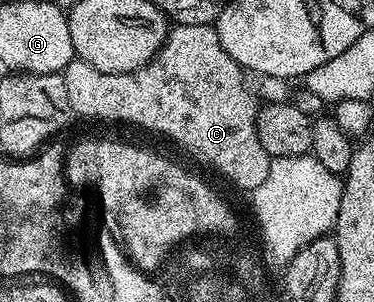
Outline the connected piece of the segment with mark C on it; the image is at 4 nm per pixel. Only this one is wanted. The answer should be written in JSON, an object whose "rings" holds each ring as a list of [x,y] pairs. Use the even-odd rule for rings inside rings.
{"rings":[[[172,25],[162,48],[133,72],[110,74],[93,68],[87,62],[72,60],[61,73],[65,88],[69,91],[72,115],[100,118],[103,122],[128,122],[131,126],[164,134],[172,138],[181,149],[188,150],[197,161],[212,166],[221,177],[228,178],[233,185],[240,186],[246,192],[253,192],[265,184],[271,158],[265,148],[261,148],[261,140],[257,136],[261,102],[252,87],[243,83],[243,67],[237,64],[237,60],[233,60],[233,56],[229,56],[229,52],[225,52],[225,48],[221,48],[221,40],[217,40],[214,25]]]}

